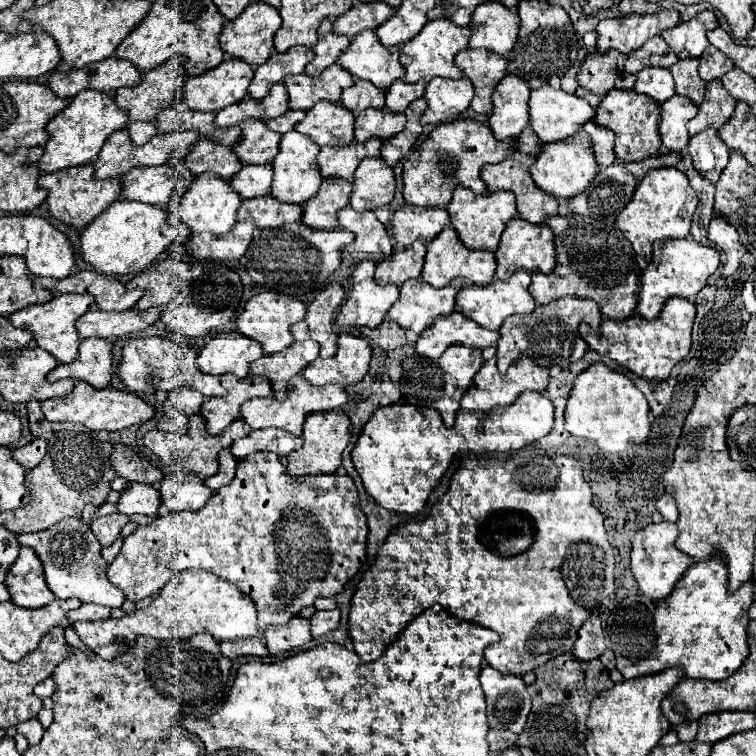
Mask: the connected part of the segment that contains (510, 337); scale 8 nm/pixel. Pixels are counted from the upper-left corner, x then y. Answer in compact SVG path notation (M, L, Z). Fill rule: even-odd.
M564 297L558 301L552 301L548 305L538 305L528 315L512 315L504 321L500 327L500 339L496 343L498 353L498 369L506 371L512 361L516 361L520 355L532 357L540 367L568 367L574 361L582 359L582 355L588 351L586 341L578 333L580 323L588 325L600 325L602 313L598 305L592 299L580 299L580 297Z

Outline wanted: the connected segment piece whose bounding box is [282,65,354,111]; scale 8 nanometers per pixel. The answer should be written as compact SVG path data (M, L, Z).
M332 65L318 77L308 75L290 75L284 77L282 83L288 89L288 107L294 111L308 111L318 101L336 103L346 87L354 83L352 75L346 73L342 67Z

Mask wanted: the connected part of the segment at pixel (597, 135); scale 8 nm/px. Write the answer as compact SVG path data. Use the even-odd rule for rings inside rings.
M588 121L584 123L582 127L590 139L592 139L592 145L594 145L594 155L596 155L596 163L600 167L608 167L616 161L616 155L614 155L614 135L612 131L608 131L606 127L596 127L596 123Z

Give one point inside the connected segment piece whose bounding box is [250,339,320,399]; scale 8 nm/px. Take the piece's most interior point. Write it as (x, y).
(280, 367)

